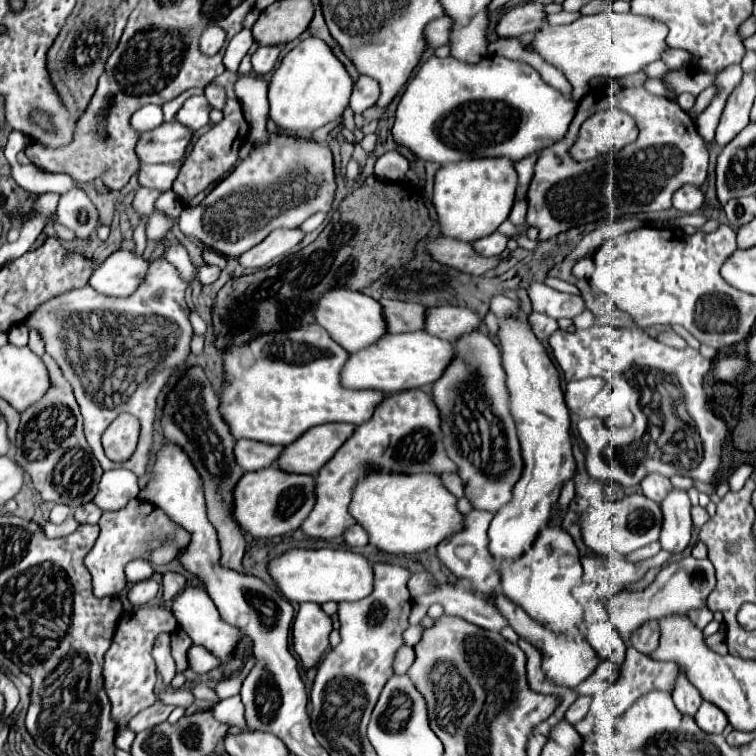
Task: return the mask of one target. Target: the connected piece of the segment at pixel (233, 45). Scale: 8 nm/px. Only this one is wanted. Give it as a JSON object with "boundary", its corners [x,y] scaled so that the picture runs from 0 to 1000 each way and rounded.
{"boundary":[[[321,36],[321,41],[303,54],[298,73],[295,73],[295,86],[300,94],[313,94],[319,78],[327,73],[332,57],[335,57],[335,52],[332,52],[332,41],[327,36]]]}

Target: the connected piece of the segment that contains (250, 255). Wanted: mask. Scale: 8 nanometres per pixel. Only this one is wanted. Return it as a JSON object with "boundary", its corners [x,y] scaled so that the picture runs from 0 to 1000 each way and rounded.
{"boundary":[[[366,303],[351,319],[345,319],[343,324],[317,339],[320,352],[324,356],[351,354],[361,343],[377,337],[398,316],[401,316],[401,308],[396,303]]]}

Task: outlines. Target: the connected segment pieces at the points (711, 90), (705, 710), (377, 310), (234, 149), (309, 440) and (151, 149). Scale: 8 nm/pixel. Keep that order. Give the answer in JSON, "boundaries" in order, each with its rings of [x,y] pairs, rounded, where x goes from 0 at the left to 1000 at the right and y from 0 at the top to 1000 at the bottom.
{"boundaries":[[[[940,112],[922,127],[917,143],[911,147],[911,152],[917,159],[921,159],[922,153],[938,139],[946,123],[948,123],[948,116]]],[[[938,927],[927,930],[925,940],[919,943],[919,954],[933,970],[954,970],[959,964],[959,959],[962,959],[959,943],[951,935],[940,933]]],[[[448,380],[435,382],[433,388],[427,388],[427,393],[422,393],[422,403],[417,403],[417,427],[425,430],[438,443],[438,448],[462,467],[475,464],[509,443],[509,422],[504,403],[480,388],[467,388]]],[[[303,128],[298,134],[298,142],[295,142],[295,157],[292,157],[292,163],[282,165],[274,176],[269,176],[255,189],[255,200],[242,213],[242,218],[237,224],[237,231],[234,231],[231,242],[229,242],[229,253],[231,253],[231,258],[237,258],[237,263],[239,263],[242,271],[250,271],[258,258],[263,258],[266,253],[271,253],[276,245],[292,239],[306,226],[306,221],[313,213],[313,202],[316,202],[316,197],[319,197],[327,176],[329,176],[329,165],[327,165],[327,160],[321,155],[316,131]]],[[[464,560],[419,562],[417,567],[409,567],[406,573],[401,573],[401,578],[396,578],[396,583],[388,583],[385,589],[374,591],[374,599],[366,607],[366,618],[374,620],[377,626],[385,623],[385,626],[414,628],[443,602],[443,597],[467,575],[467,570],[470,570],[470,562],[464,562]]],[[[237,160],[216,163],[184,181],[179,202],[187,216],[234,216],[253,187],[253,171]]]]}

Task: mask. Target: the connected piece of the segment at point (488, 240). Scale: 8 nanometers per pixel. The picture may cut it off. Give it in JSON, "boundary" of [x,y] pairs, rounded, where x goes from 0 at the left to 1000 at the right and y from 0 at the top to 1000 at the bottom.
{"boundary":[[[655,306],[655,308],[649,308],[649,311],[644,311],[644,313],[639,313],[639,316],[634,316],[634,319],[626,319],[623,324],[626,324],[626,329],[634,335],[634,337],[639,337],[639,340],[655,340],[655,337],[660,337],[660,335],[665,335],[665,329],[671,327],[671,313],[668,311],[663,311],[660,306]]]}

